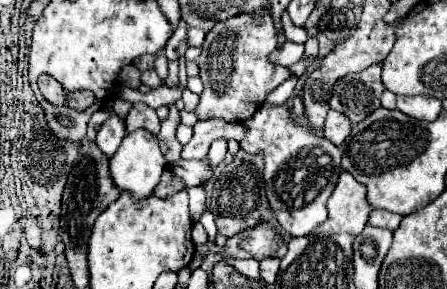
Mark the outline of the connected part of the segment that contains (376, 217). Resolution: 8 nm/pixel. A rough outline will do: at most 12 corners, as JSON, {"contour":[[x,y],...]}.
{"contour":[[373,209],[369,225],[395,231],[401,223],[397,213]]}

